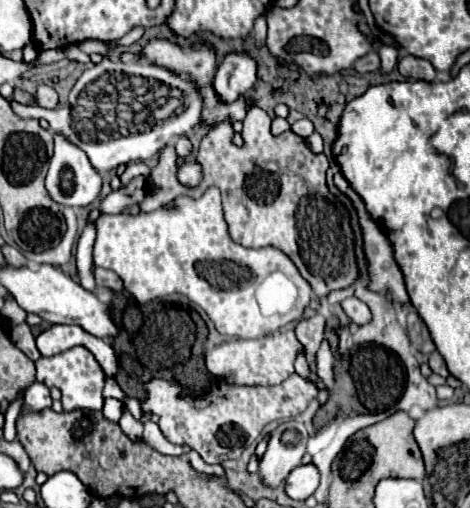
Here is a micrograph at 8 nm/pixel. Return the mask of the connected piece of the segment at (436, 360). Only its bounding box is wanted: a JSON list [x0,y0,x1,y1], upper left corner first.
[430,351,450,377]

